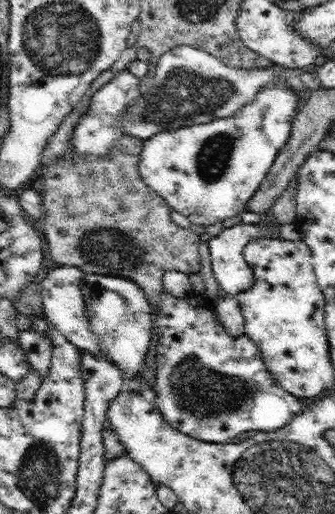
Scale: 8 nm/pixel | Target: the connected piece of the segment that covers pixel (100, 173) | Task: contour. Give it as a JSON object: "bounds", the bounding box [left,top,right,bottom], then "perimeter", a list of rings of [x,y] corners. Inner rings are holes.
{"bounds":[38,135,201,307],"perimeter":[[[127,135],[116,139],[111,146],[111,149],[103,155],[97,156],[81,156],[81,154],[69,154],[64,158],[53,161],[44,171],[45,183],[43,183],[42,201],[46,210],[46,217],[41,219],[38,227],[45,233],[47,243],[49,244],[49,258],[57,262],[59,265],[75,266],[82,269],[84,273],[108,275],[108,276],[123,276],[131,278],[133,282],[137,283],[151,307],[159,307],[156,303],[160,300],[160,293],[163,291],[163,275],[165,271],[174,269],[181,271],[181,273],[199,273],[201,267],[201,257],[199,253],[200,237],[190,230],[190,228],[181,228],[171,220],[172,208],[167,204],[167,201],[160,197],[159,194],[153,192],[144,182],[139,174],[139,155],[141,155],[141,147],[143,147],[143,140],[141,138]]]}

